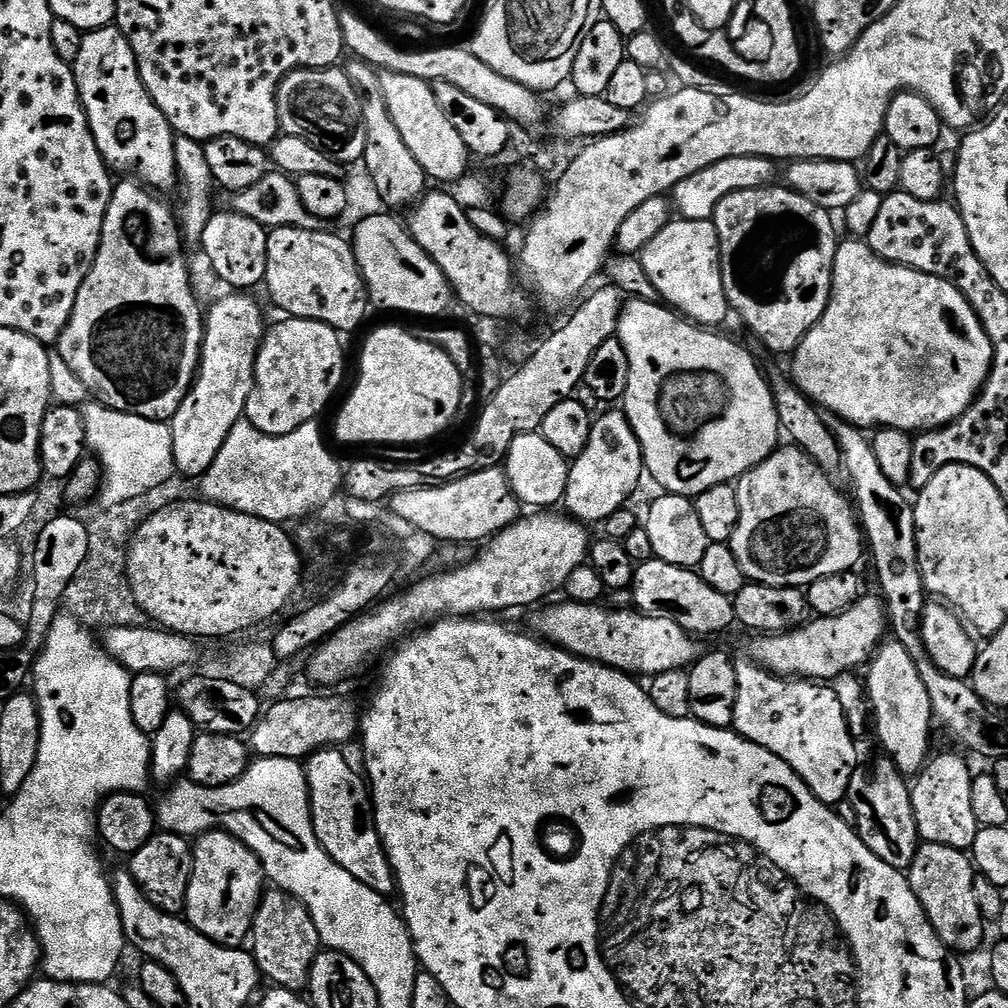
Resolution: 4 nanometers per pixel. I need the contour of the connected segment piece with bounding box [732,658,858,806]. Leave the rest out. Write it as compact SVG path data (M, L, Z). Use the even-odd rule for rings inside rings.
M748 658L736 660L736 673L738 698L732 722L738 735L782 758L823 804L843 805L858 763L857 741L848 728L835 687L777 676Z

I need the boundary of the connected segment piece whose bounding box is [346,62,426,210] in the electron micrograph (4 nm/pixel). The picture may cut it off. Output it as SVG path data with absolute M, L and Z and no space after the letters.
M352 62L346 68L350 82L356 87L362 102L362 114L366 122L366 150L362 161L363 167L368 167L368 176L380 195L384 204L392 208L411 209L425 195L424 180L426 173L424 167L410 154L406 142L402 142L402 134L398 134L398 126L394 126L394 118L390 118L390 110L386 108L386 98L382 94L380 85L380 72L372 65L363 62Z

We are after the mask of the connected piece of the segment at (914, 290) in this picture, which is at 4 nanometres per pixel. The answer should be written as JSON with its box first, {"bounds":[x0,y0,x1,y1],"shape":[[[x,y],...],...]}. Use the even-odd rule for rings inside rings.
{"bounds":[791,239,992,434],"shape":[[[841,239],[836,245],[832,289],[830,290],[830,302],[826,306],[826,314],[822,314],[822,318],[813,326],[810,334],[806,334],[806,338],[802,338],[796,351],[791,353],[791,379],[812,404],[819,406],[825,413],[832,412],[828,414],[831,414],[835,419],[845,420],[846,423],[861,430],[893,428],[909,434],[919,434],[932,432],[935,428],[945,428],[947,424],[958,419],[974,403],[984,389],[988,375],[992,373],[992,343],[978,318],[978,314],[972,309],[968,299],[950,282],[913,268],[907,268],[904,264],[891,264],[889,260],[880,257],[863,239],[847,239]]]}

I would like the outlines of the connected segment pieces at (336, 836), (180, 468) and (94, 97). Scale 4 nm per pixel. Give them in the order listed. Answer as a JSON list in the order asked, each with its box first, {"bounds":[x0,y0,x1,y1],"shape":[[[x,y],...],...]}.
[{"bounds":[306,747,398,897],"shape":[[[335,747],[321,748],[319,752],[312,753],[306,760],[308,806],[312,809],[314,834],[326,850],[326,854],[330,854],[330,858],[334,862],[338,862],[338,866],[342,866],[342,870],[346,870],[346,874],[354,874],[354,878],[358,878],[358,882],[362,882],[362,886],[370,886],[370,890],[374,890],[379,896],[391,897],[391,892],[393,895],[398,888],[396,874],[390,866],[388,855],[384,853],[384,843],[380,840],[376,829],[369,785],[359,771],[356,773],[348,765],[347,758],[340,752],[343,751],[337,750]]]},{"bounds":[170,294,266,478],"shape":[[[228,294],[212,309],[207,309],[204,321],[204,342],[200,346],[200,367],[191,390],[186,394],[182,406],[173,414],[170,421],[172,445],[174,446],[174,462],[176,472],[184,478],[200,478],[210,470],[215,456],[222,450],[227,435],[236,423],[245,419],[244,407],[250,398],[250,390],[254,382],[254,366],[258,358],[260,344],[264,341],[266,323],[260,308],[248,294]]]},{"bounds":[74,26,178,193],"shape":[[[109,26],[91,29],[82,42],[82,50],[78,50],[74,71],[92,137],[109,169],[113,173],[135,174],[147,187],[159,190],[161,193],[168,192],[171,188],[173,191],[178,184],[174,162],[176,136],[162,110],[158,110],[158,106],[150,98],[136,65],[134,50],[126,37],[120,33],[119,28]]]}]

